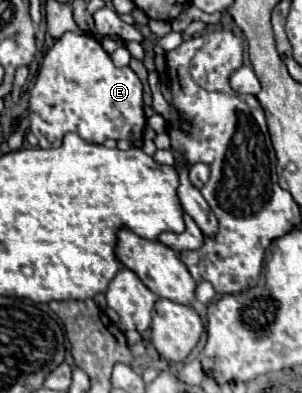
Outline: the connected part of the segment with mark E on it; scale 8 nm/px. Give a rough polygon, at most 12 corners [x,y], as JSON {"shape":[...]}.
{"shape":[[65,32],[29,98],[43,149],[67,132],[141,148],[141,82]]}

